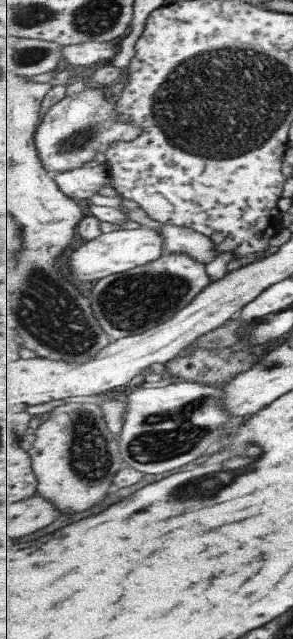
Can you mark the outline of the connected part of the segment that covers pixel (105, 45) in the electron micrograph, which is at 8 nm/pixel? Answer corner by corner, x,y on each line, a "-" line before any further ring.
90,41
82,44
64,46
64,60
74,66
88,66
100,60
113,59
119,51
119,46
112,41

